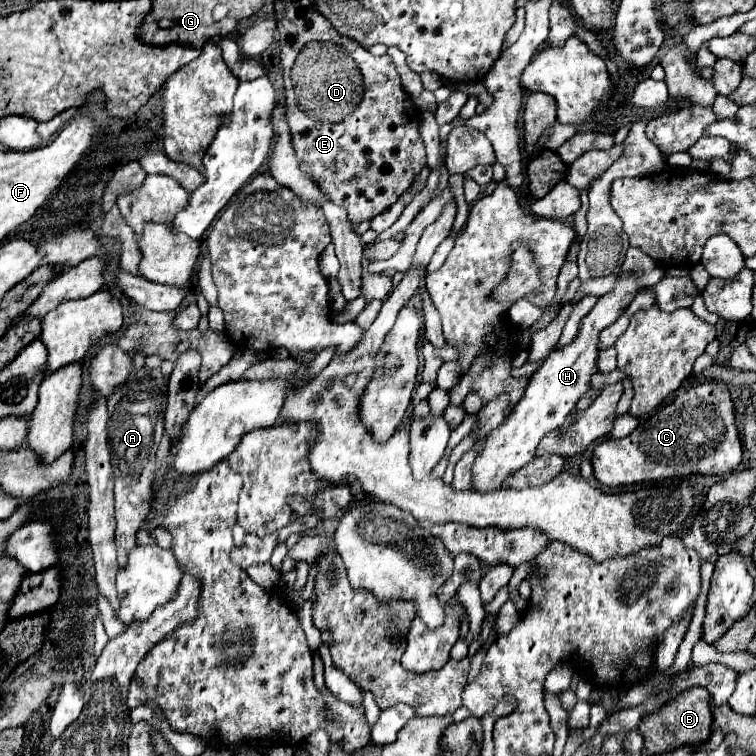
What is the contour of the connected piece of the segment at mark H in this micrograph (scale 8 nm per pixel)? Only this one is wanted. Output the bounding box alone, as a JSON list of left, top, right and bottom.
[472,274,638,492]

